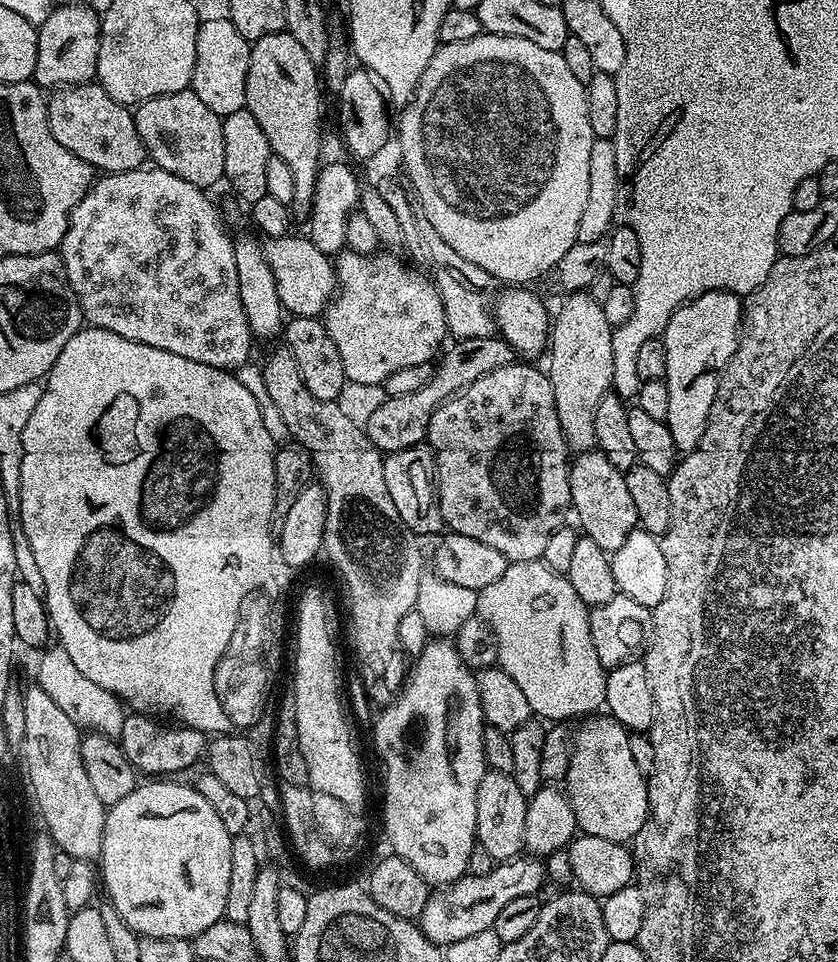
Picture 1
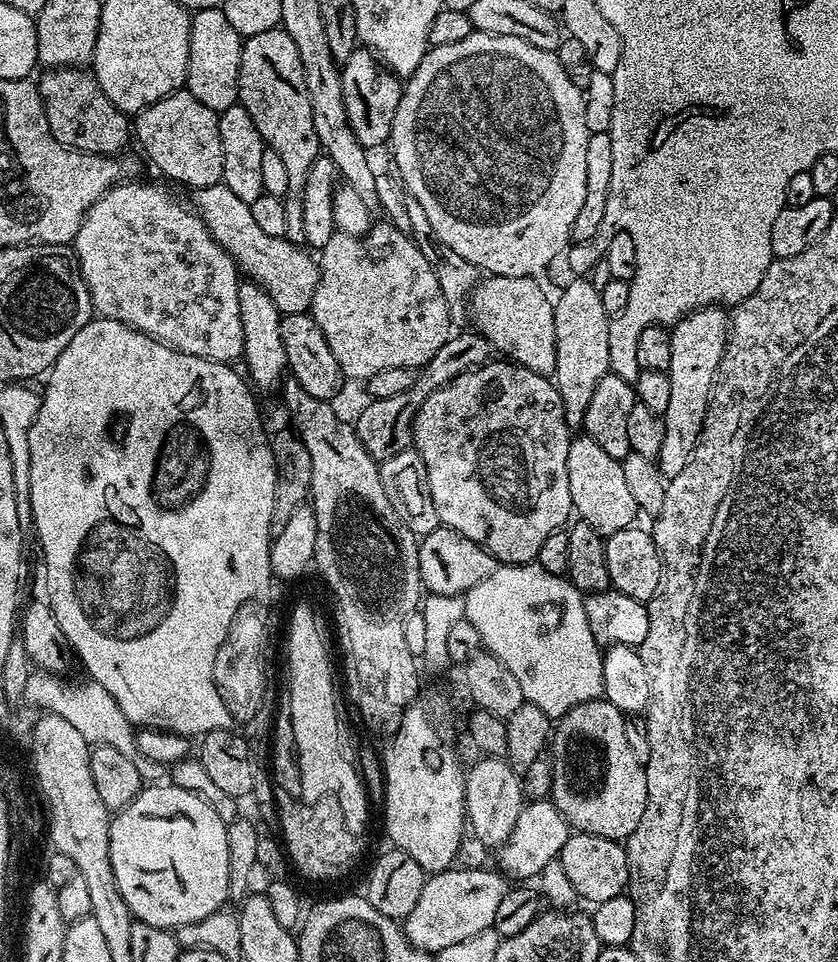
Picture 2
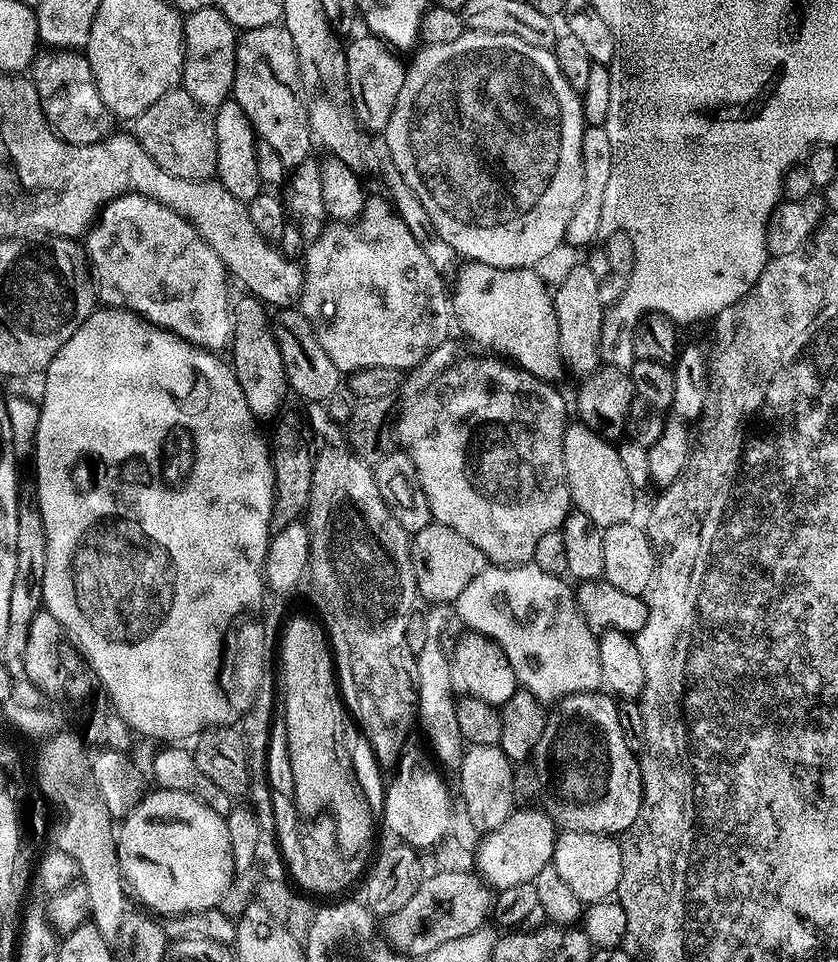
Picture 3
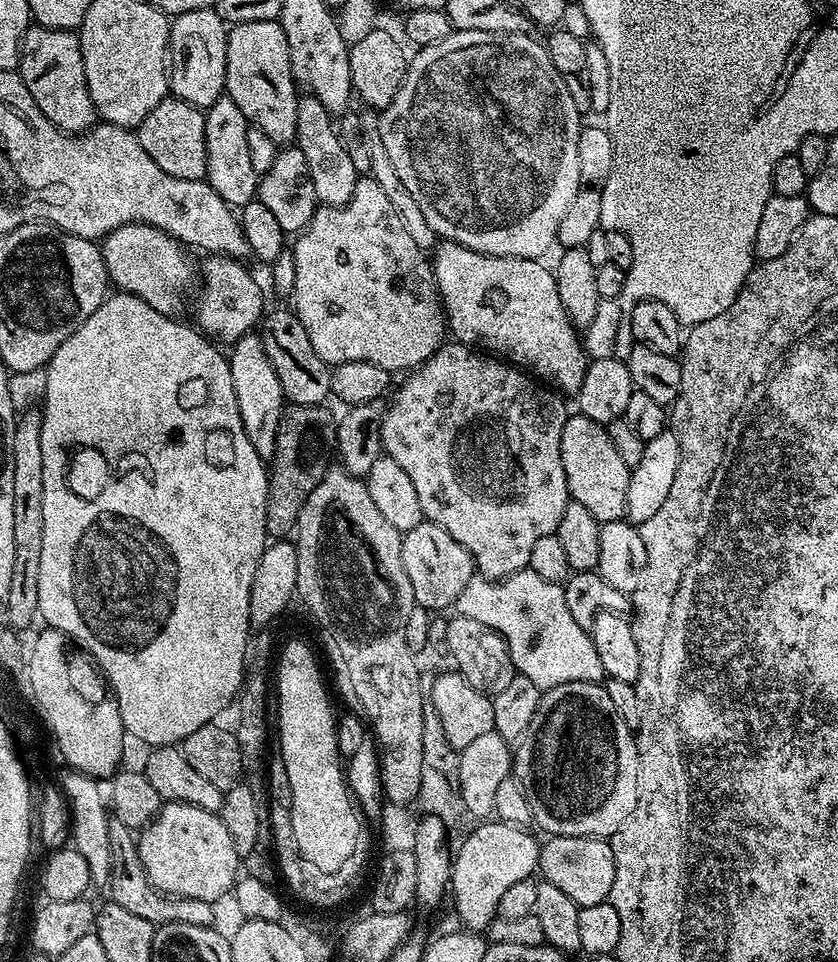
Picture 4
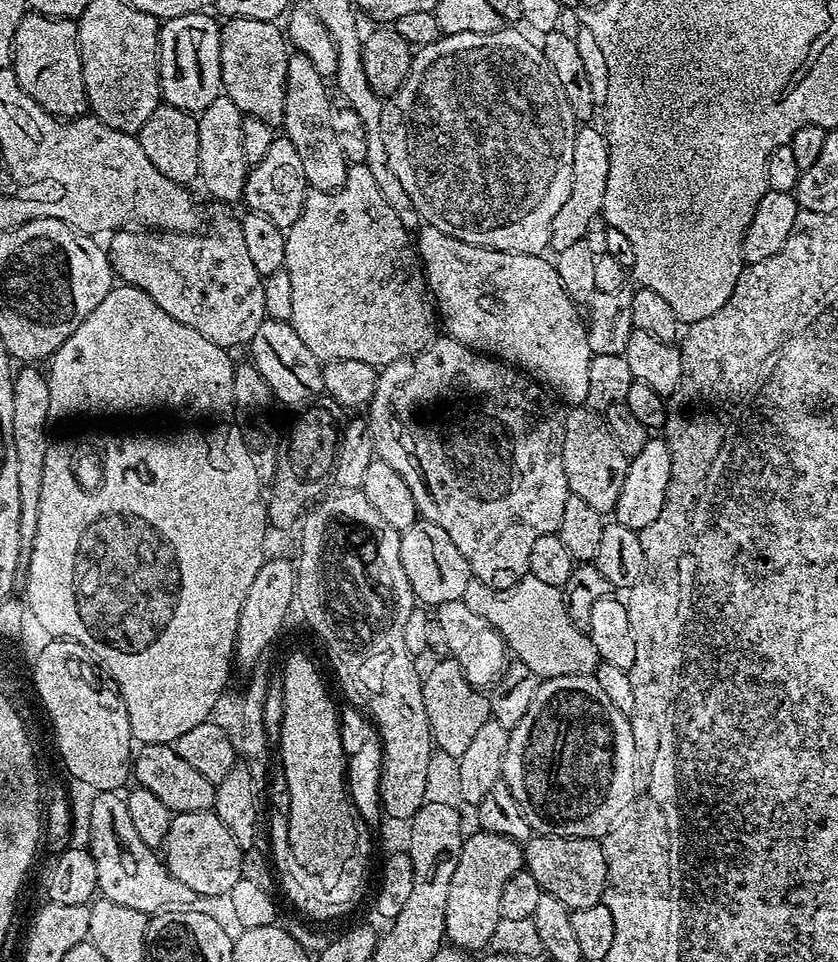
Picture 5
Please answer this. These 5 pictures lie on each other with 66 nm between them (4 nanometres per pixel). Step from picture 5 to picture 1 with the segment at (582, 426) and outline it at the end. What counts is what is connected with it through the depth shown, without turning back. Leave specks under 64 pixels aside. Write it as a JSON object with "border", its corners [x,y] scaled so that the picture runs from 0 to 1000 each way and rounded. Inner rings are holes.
{"border":[[[715,468],[691,471],[681,479],[678,488],[680,497],[680,528],[692,540],[691,548],[696,556],[709,559],[714,568],[723,575],[733,575],[742,563],[761,548],[757,522],[752,518],[752,509],[747,506],[745,492],[728,484],[728,476],[723,476]]]}

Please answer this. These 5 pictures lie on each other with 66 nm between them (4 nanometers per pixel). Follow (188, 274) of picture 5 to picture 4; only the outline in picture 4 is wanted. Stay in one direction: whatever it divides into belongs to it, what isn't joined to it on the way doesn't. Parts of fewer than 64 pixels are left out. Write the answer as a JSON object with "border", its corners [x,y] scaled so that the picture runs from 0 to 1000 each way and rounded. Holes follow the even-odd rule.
{"border":[[[253,264],[243,274],[243,296],[239,299],[239,317],[234,320],[233,340],[254,354],[268,353],[272,360],[288,353],[311,336],[317,323],[310,295],[285,269],[271,264]]]}

